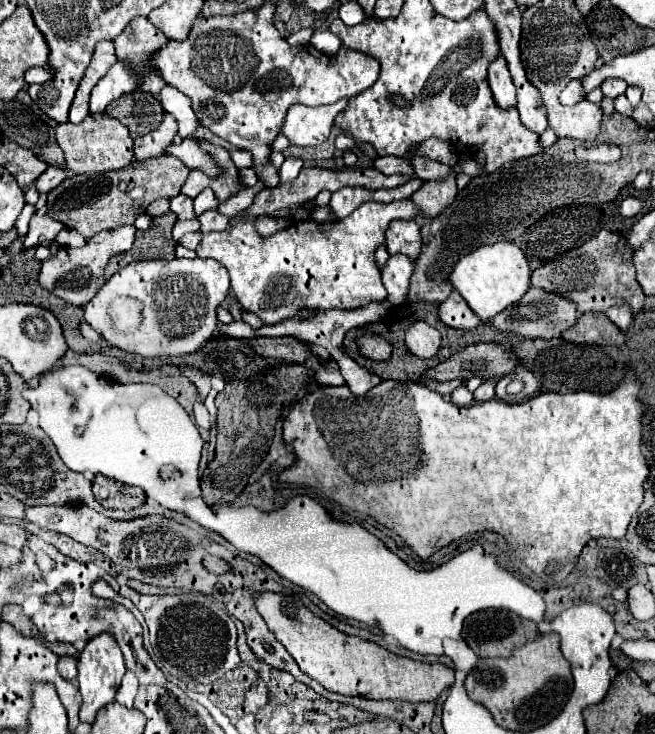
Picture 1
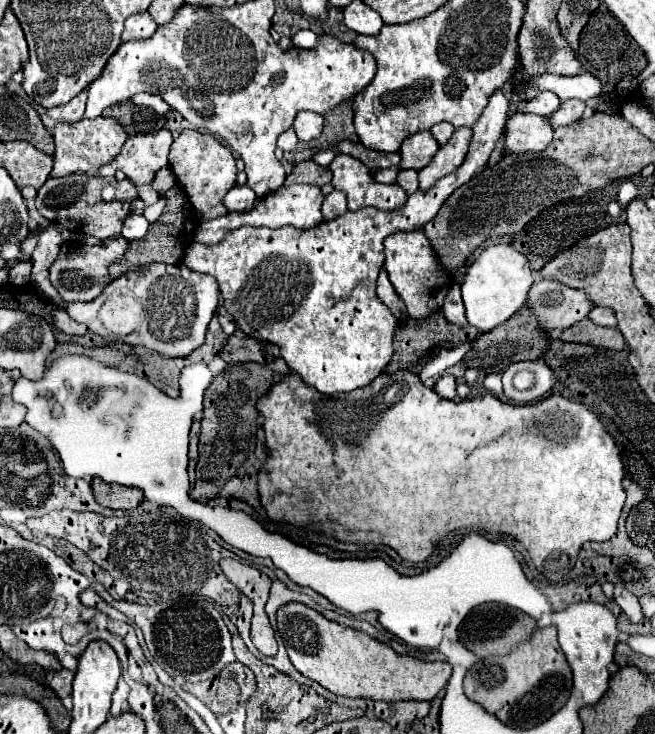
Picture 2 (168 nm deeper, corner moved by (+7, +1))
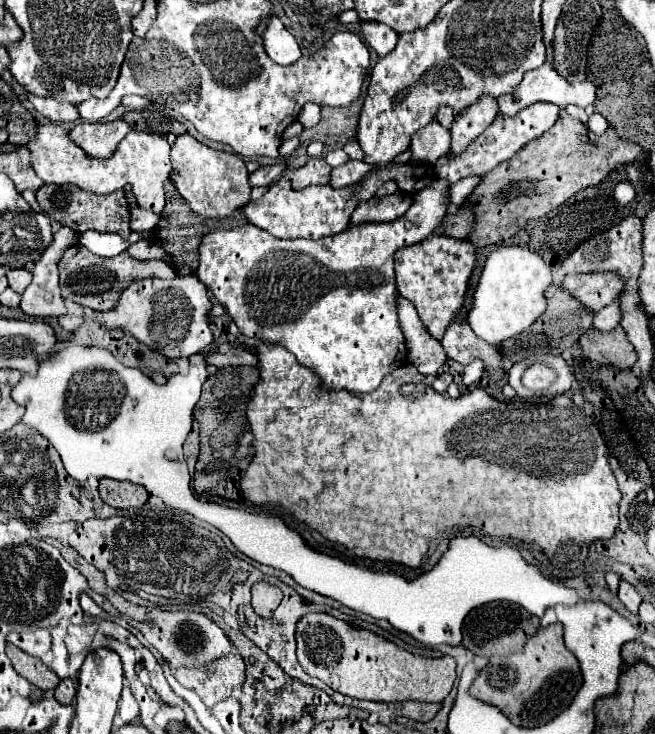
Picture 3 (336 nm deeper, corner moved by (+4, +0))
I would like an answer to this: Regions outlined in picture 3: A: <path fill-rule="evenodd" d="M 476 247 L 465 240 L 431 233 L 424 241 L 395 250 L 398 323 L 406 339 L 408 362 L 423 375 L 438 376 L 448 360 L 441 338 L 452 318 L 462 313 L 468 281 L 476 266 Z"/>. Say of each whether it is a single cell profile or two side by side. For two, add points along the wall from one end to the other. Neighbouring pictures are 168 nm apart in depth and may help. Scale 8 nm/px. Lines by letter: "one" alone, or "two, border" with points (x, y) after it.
A: two, border (398, 296), (404, 296), (414, 306), (421, 324), (439, 341)

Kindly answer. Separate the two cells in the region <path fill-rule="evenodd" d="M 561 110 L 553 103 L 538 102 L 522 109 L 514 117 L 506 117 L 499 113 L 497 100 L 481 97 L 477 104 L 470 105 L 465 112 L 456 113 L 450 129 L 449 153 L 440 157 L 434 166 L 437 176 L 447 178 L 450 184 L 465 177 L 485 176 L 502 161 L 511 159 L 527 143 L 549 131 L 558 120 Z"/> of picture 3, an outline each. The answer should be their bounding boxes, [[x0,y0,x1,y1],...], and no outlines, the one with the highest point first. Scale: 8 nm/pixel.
[[449,97,499,156],[434,102,561,184]]

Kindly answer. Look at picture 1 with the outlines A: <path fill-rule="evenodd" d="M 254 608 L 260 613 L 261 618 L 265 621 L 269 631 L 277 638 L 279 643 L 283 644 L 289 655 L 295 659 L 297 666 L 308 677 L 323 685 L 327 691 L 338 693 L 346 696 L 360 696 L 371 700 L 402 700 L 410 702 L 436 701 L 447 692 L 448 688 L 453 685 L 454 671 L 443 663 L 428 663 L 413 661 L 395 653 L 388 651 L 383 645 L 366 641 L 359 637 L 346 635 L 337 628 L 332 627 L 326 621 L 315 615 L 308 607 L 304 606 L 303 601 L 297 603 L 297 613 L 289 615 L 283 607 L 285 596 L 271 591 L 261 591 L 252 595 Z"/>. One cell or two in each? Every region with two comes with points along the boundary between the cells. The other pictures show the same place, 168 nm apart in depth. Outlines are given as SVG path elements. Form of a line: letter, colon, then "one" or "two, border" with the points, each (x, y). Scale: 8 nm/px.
A: one

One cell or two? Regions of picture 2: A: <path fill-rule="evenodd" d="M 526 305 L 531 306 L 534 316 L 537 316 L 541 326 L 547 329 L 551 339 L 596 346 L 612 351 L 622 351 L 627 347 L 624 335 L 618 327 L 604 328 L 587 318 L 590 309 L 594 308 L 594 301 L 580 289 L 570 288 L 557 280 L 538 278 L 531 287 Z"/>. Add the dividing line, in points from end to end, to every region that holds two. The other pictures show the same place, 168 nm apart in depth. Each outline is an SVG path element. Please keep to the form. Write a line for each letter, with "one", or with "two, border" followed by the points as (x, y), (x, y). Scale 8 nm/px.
A: two, border (586, 317), (564, 329), (559, 334), (559, 338)

